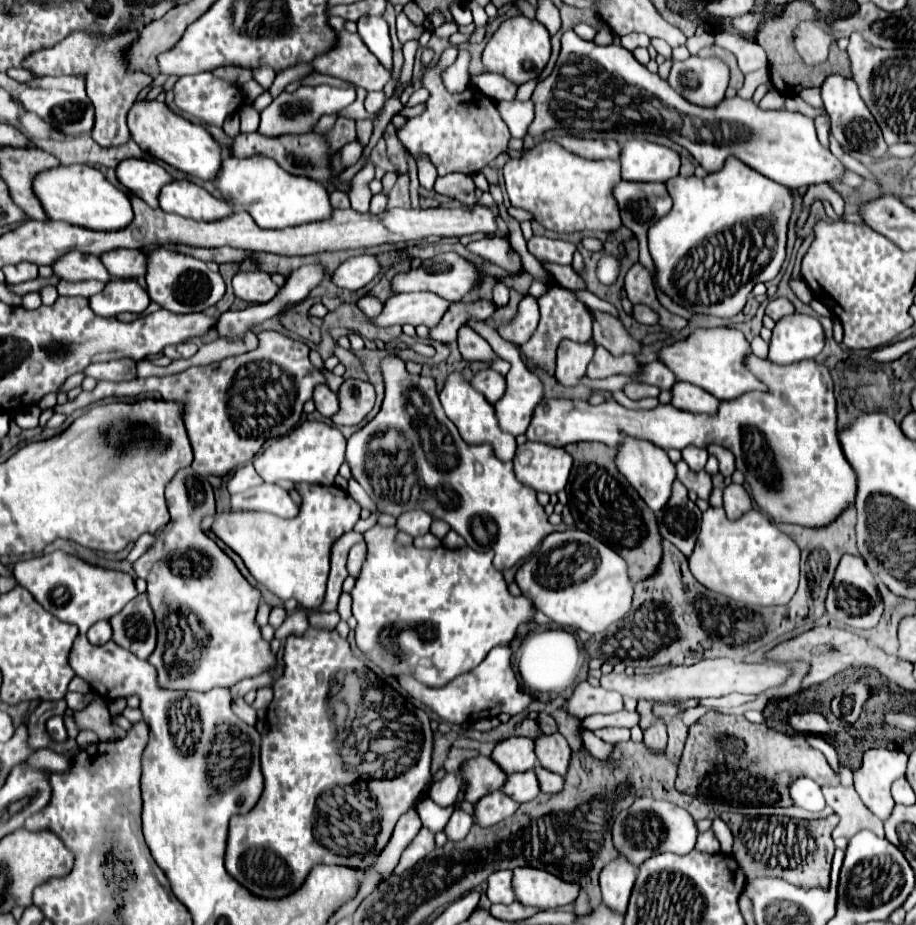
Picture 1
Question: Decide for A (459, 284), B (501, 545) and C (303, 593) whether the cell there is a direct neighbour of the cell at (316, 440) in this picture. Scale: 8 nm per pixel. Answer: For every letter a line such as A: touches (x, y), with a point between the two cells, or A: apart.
A: apart
B: touches (344, 450)
C: touches (314, 483)

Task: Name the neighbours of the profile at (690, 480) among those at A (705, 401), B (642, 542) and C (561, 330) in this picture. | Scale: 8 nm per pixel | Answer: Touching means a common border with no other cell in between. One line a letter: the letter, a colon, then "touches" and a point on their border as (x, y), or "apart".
A: apart
B: apart
C: apart

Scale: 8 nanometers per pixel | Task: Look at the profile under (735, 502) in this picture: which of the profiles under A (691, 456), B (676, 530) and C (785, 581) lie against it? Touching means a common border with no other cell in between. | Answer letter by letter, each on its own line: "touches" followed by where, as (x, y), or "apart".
A: apart
B: apart
C: touches (734, 519)

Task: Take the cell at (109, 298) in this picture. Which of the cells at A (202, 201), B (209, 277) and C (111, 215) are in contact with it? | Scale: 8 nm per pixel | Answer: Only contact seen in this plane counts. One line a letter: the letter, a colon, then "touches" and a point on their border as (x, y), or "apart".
A: apart
B: touches (148, 295)
C: apart

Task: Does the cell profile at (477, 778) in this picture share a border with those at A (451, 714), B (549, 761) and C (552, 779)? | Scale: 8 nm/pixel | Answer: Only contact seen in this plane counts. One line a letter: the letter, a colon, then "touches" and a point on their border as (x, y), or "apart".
A: apart
B: apart
C: apart

